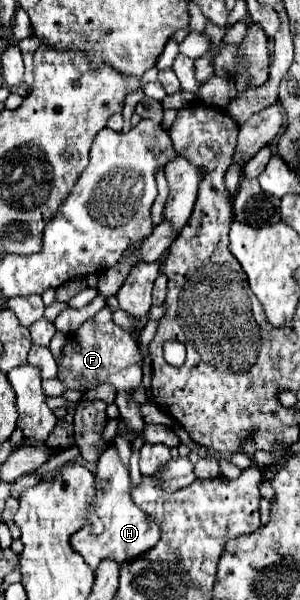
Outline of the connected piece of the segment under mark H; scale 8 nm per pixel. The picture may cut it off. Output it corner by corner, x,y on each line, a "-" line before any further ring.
109,445
109,449
99,459
95,479
97,479
95,511
103,523
103,533
91,535
91,525
85,525
81,531
77,531
71,537
73,549
89,563
89,567
95,569
99,565
99,561
103,561
107,557
123,563
123,561
131,561
131,559
143,555
147,549
155,547
161,537
159,525
155,525
155,521
151,521
151,517
147,517
147,513
143,513
131,501
131,487
133,487
131,475
129,475
129,469
123,465
115,445

